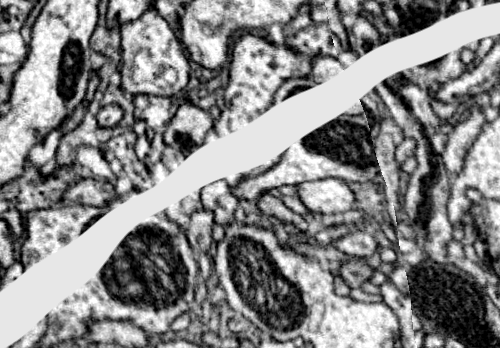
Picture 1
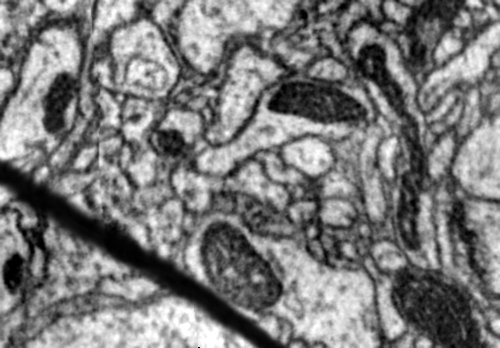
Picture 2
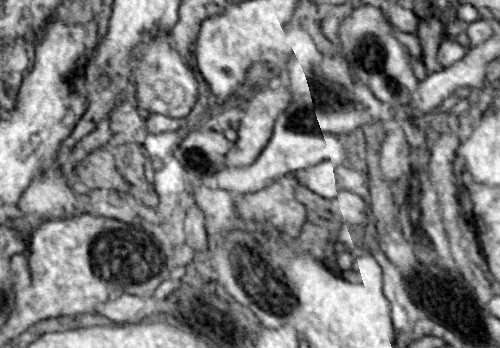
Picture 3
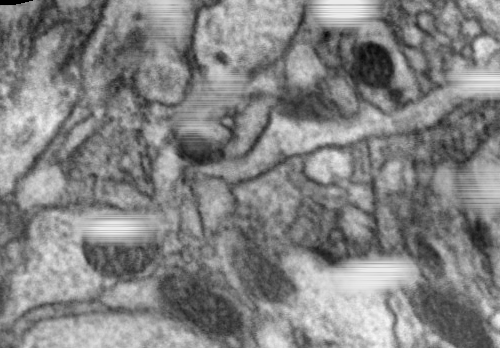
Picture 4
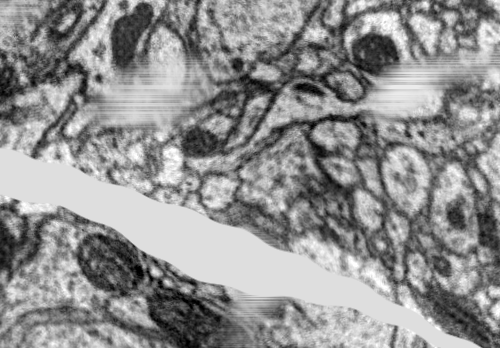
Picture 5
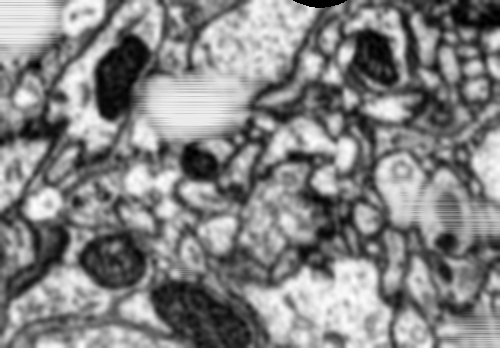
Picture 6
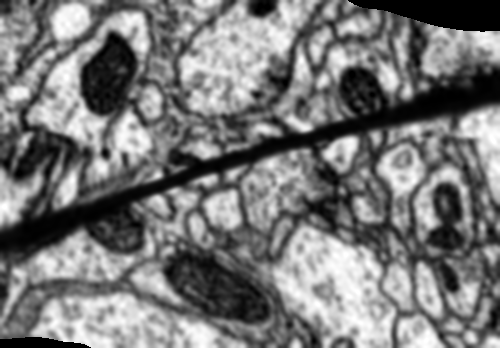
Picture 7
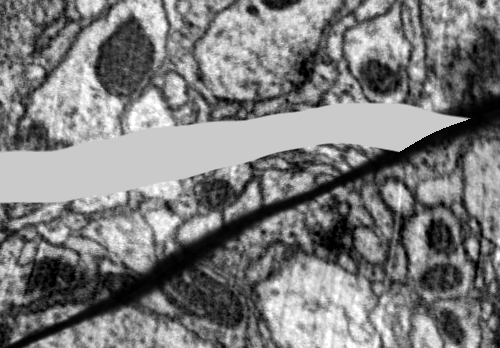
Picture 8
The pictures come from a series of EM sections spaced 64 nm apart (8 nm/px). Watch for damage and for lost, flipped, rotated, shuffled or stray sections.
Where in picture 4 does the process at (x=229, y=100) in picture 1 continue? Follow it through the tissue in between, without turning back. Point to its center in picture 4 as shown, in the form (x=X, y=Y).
(x=251, y=124)

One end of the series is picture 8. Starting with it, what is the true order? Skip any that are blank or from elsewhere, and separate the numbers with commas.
8, 7, 6, 5, 4, 3, 2, 1

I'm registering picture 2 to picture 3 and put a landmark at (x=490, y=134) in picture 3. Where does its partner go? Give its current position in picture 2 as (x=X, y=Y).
(x=484, y=148)

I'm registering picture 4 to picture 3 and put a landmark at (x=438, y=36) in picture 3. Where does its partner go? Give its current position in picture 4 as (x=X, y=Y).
(x=442, y=50)

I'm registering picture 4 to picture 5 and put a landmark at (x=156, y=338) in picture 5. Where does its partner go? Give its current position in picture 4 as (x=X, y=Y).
(x=162, y=320)

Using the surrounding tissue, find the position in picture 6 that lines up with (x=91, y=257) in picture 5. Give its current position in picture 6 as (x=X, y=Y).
(x=96, y=259)

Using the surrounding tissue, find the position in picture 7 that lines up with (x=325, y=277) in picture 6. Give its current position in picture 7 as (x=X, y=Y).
(x=323, y=232)

